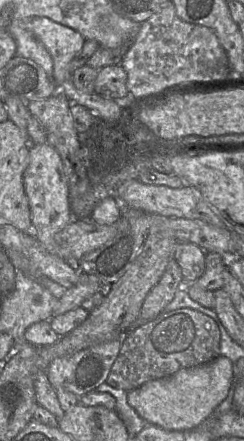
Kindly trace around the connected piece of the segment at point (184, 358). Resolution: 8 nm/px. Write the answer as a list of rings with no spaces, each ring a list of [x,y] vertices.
[[[190,308],[162,312],[154,320],[127,334],[106,383],[128,392],[146,382],[168,377],[180,369],[209,363],[220,356],[219,349],[220,331],[211,317]]]

